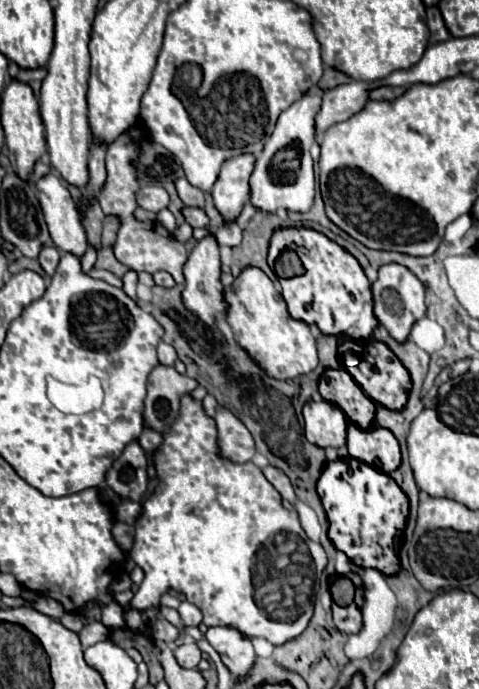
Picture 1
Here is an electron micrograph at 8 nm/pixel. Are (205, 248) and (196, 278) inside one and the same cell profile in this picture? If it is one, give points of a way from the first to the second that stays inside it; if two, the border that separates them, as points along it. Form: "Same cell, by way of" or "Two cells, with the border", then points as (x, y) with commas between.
Same cell, by way of (201, 263)

